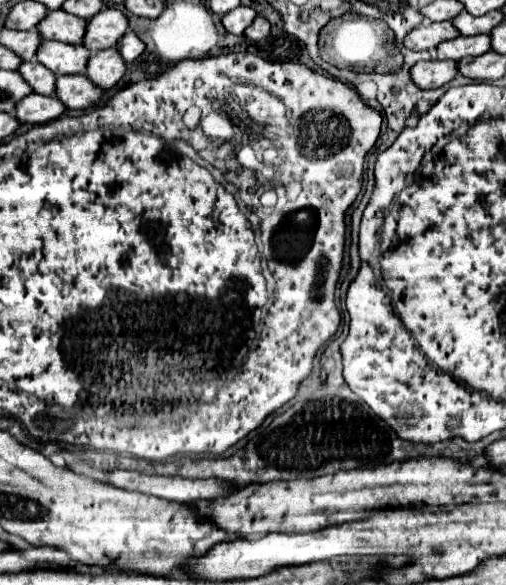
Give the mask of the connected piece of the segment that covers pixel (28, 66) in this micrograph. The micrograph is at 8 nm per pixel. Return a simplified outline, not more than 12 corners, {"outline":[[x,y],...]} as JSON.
{"outline":[[36,60],[22,62],[18,72],[32,92],[54,94],[56,76]]}

